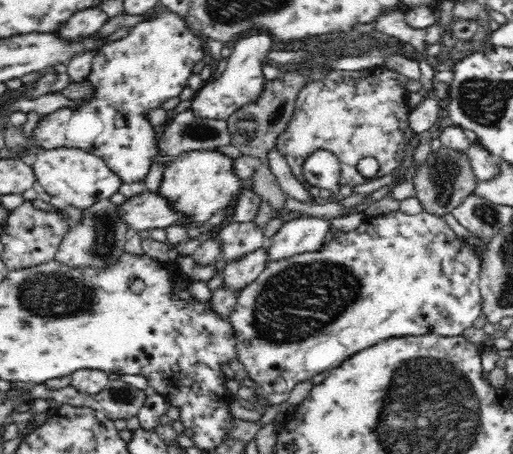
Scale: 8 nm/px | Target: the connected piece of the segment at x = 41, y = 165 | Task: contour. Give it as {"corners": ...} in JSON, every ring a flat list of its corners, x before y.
{"corners":[[56,148,36,152,33,164,35,179,44,192,64,200,68,206,86,210,94,204,110,198,121,185,120,179,97,156,79,148]]}

